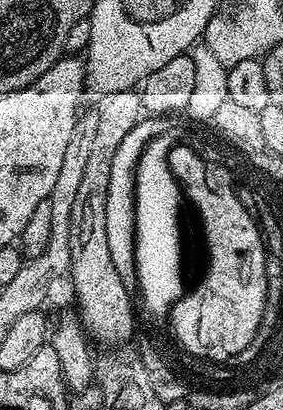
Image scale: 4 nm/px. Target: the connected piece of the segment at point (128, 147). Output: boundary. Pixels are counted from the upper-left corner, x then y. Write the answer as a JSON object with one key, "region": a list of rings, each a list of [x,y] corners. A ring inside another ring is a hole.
{"region":[[[144,116],[124,136],[120,143],[120,148],[116,148],[116,157],[112,160],[112,172],[108,179],[108,209],[104,211],[104,228],[108,235],[108,249],[112,255],[112,264],[116,267],[116,273],[120,276],[120,281],[124,283],[124,288],[134,292],[138,290],[137,276],[137,228],[136,204],[134,203],[134,189],[136,188],[137,162],[140,160],[144,148],[154,137],[169,131],[172,124],[171,119],[166,116]]]}

